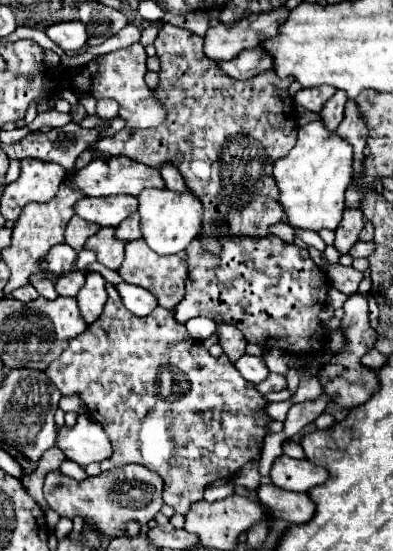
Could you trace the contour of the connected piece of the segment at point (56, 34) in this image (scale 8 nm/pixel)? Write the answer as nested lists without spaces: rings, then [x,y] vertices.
[[[66,21],[66,23],[54,23],[46,27],[46,35],[62,49],[62,51],[78,51],[84,47],[88,35],[86,27],[80,21]]]

